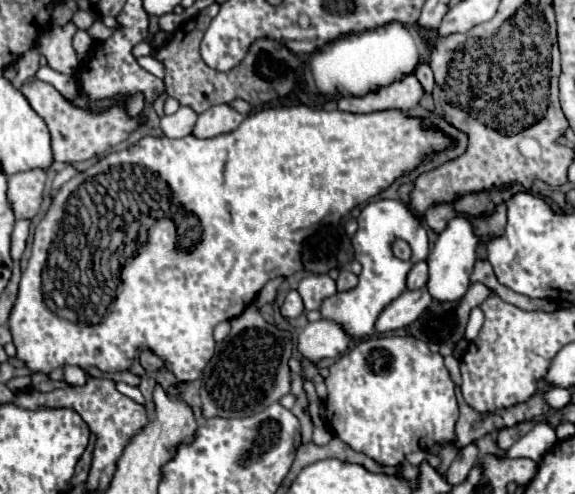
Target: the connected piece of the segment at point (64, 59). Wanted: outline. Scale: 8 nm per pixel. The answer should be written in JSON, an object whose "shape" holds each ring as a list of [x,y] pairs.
{"shape":[[[67,22],[65,26],[51,26],[47,34],[41,34],[37,40],[37,52],[49,58],[49,66],[61,74],[72,75],[78,67],[77,53],[71,46],[71,34],[75,34],[75,24]]]}

